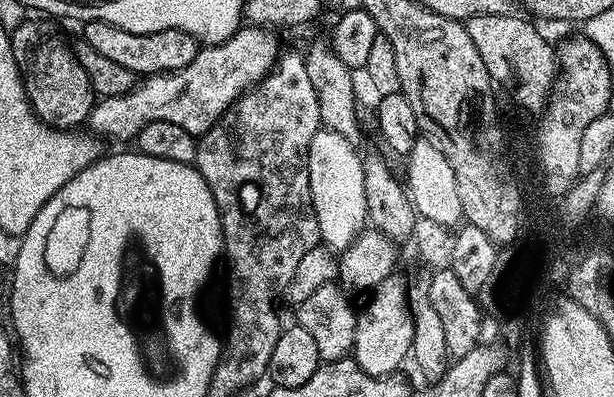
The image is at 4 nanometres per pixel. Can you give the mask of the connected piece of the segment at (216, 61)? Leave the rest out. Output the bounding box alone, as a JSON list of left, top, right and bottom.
[87,23,282,142]

